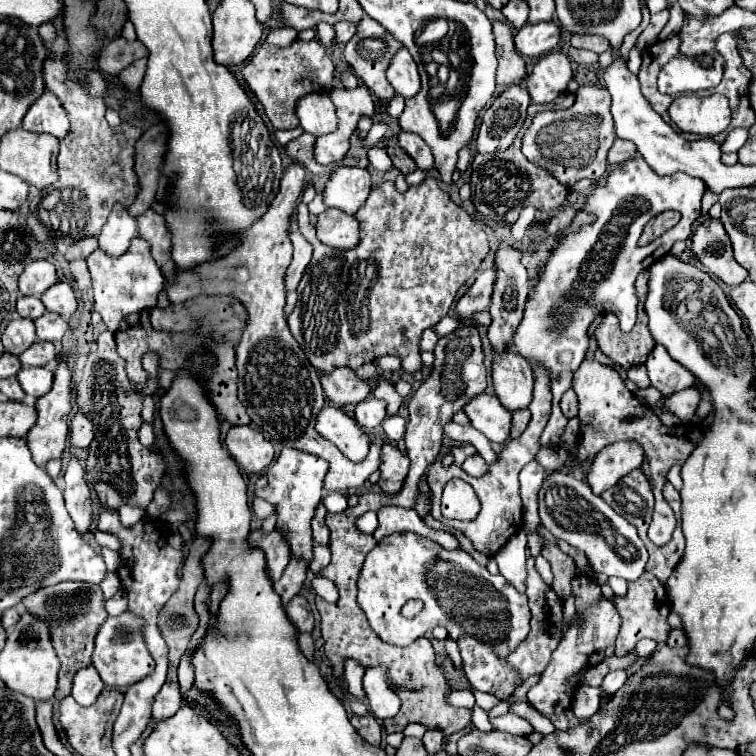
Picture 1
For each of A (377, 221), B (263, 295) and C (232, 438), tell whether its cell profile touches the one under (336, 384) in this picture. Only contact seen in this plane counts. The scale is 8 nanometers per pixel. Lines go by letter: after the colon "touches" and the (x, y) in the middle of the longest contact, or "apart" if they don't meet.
A: touches (337, 368)
B: touches (322, 387)
C: apart

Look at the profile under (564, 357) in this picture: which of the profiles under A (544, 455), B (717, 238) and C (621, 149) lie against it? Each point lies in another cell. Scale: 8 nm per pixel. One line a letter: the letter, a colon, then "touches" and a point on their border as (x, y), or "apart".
A: touches (548, 447)
B: touches (692, 228)
C: touches (624, 161)

